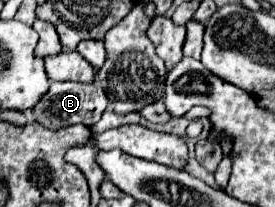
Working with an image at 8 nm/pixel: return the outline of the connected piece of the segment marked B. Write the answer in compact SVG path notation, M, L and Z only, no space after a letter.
M51 82L49 92L45 92L39 100L39 104L35 104L33 114L35 114L35 122L39 122L45 128L51 130L59 130L65 126L73 126L73 124L85 124L85 126L93 126L95 122L101 120L101 114L107 108L107 96L103 92L101 86L97 84L81 84L81 82Z

